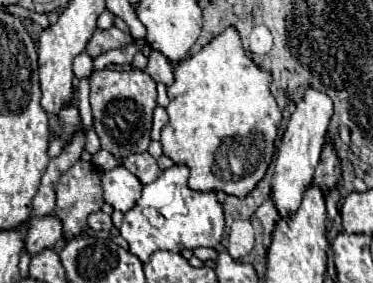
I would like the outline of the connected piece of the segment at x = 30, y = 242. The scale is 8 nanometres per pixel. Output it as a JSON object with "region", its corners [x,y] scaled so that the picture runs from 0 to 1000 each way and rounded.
{"region":[[[147,756],[88,763],[72,799],[67,869],[83,898],[99,898],[121,876],[142,876],[169,841],[169,792]]]}

